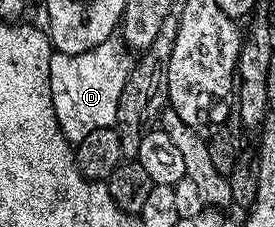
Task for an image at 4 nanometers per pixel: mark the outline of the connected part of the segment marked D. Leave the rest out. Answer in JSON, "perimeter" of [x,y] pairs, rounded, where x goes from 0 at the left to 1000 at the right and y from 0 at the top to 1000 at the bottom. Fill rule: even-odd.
{"perimeter":[[[425,163],[360,189],[353,207],[327,211],[295,242],[189,229],[178,286],[182,419],[193,436],[196,502],[207,507],[211,551],[247,621],[284,630],[349,568],[418,555],[425,463],[484,282],[480,247],[476,256],[469,247],[476,242],[458,198]]]}

